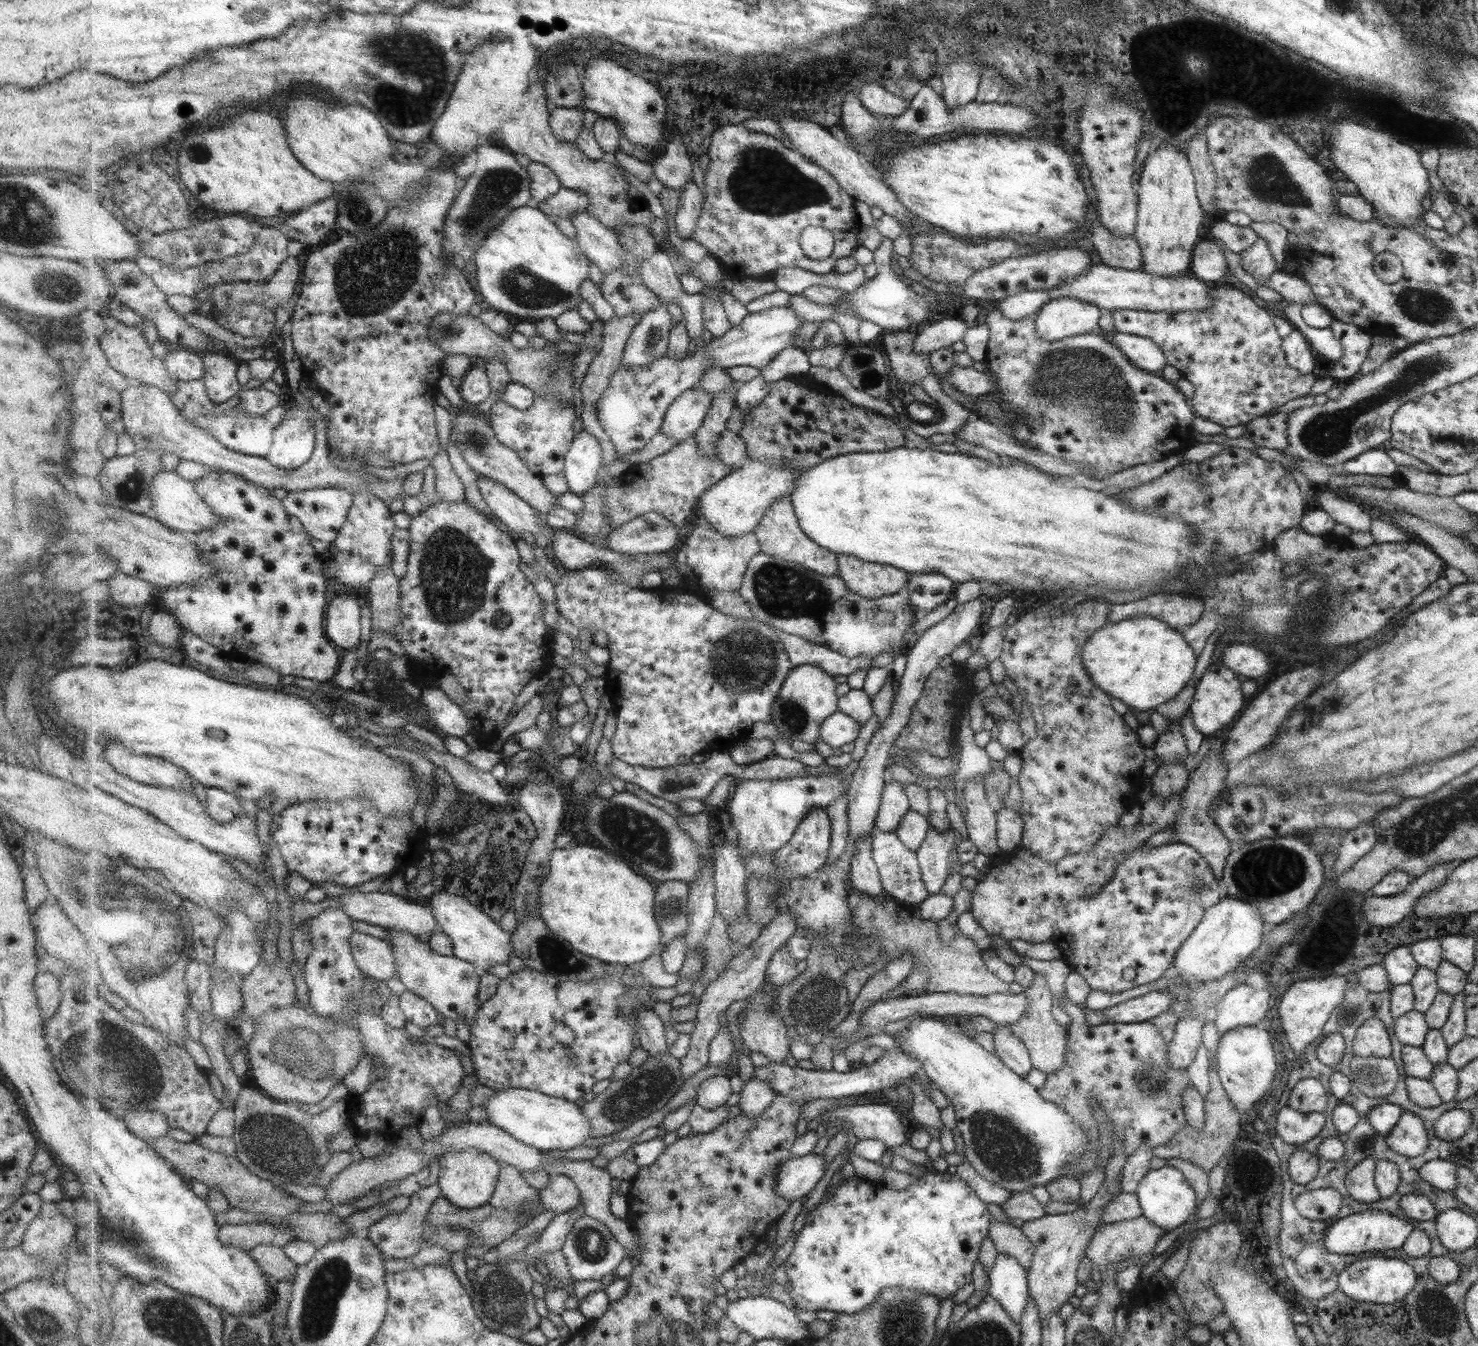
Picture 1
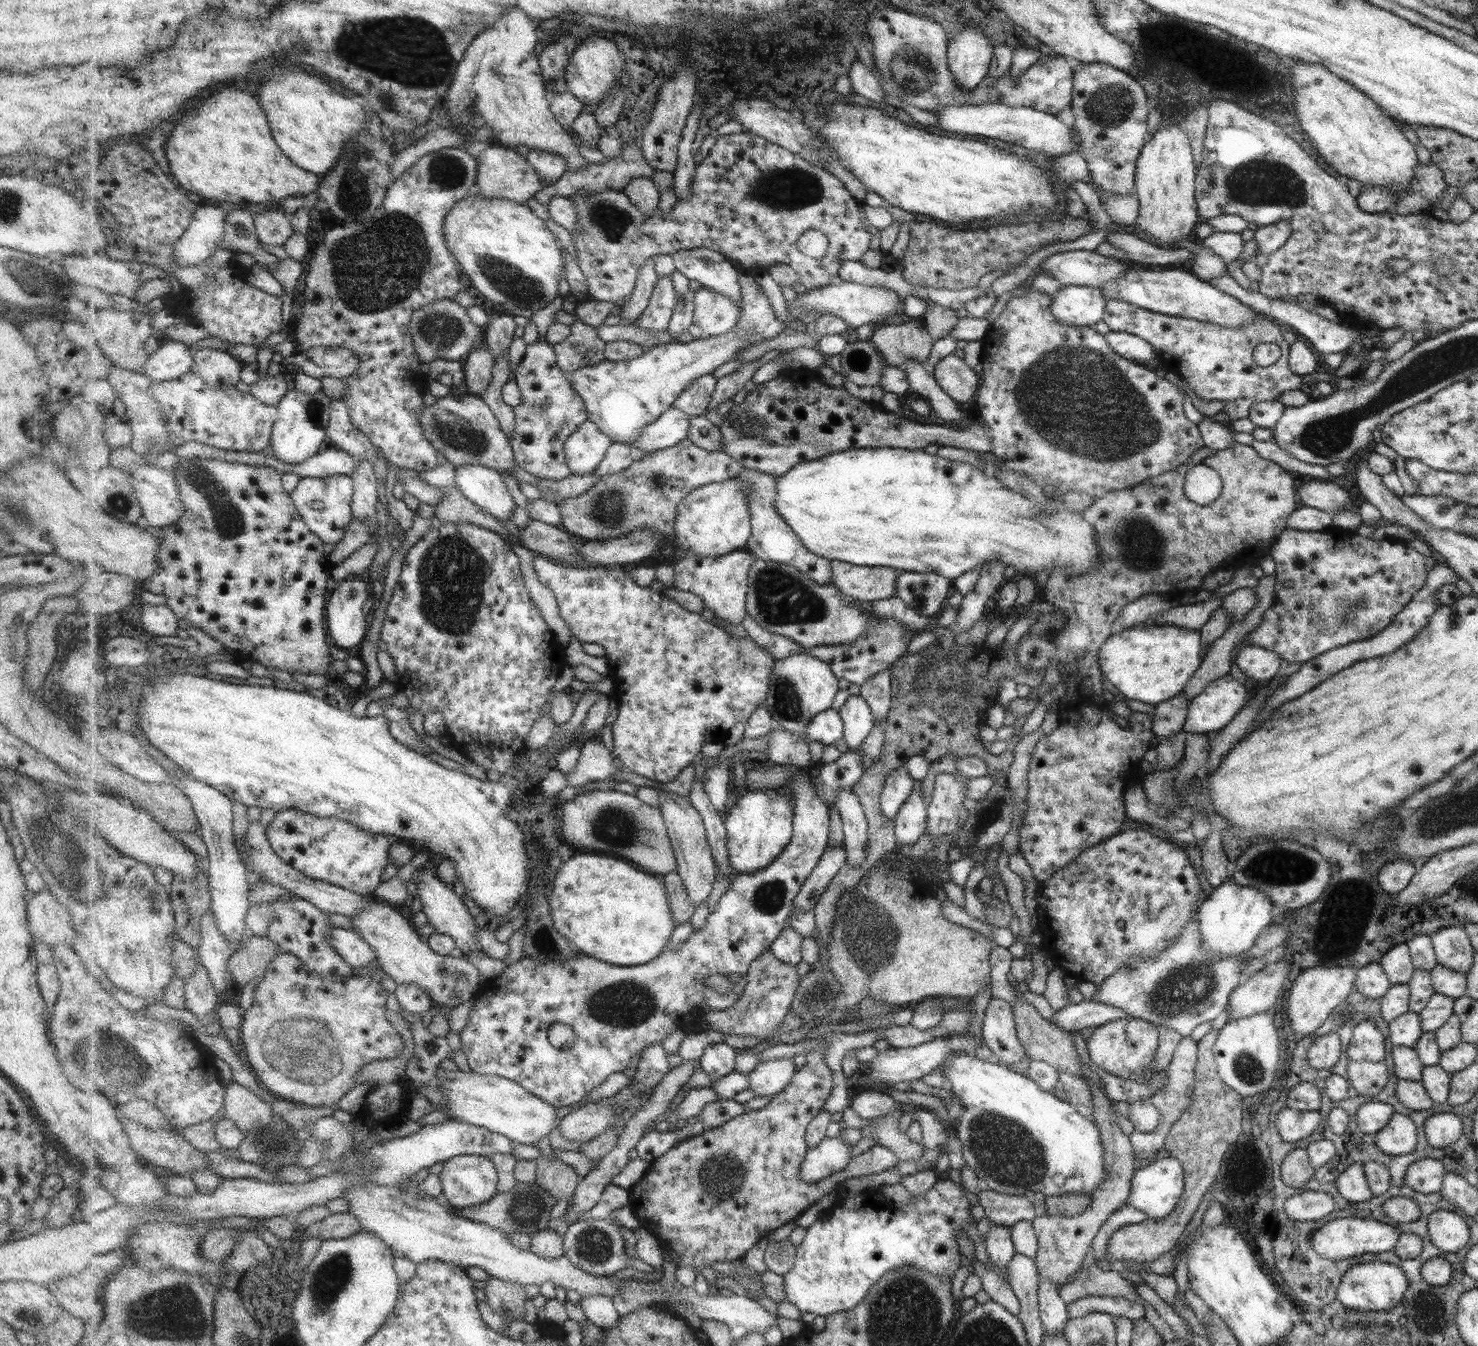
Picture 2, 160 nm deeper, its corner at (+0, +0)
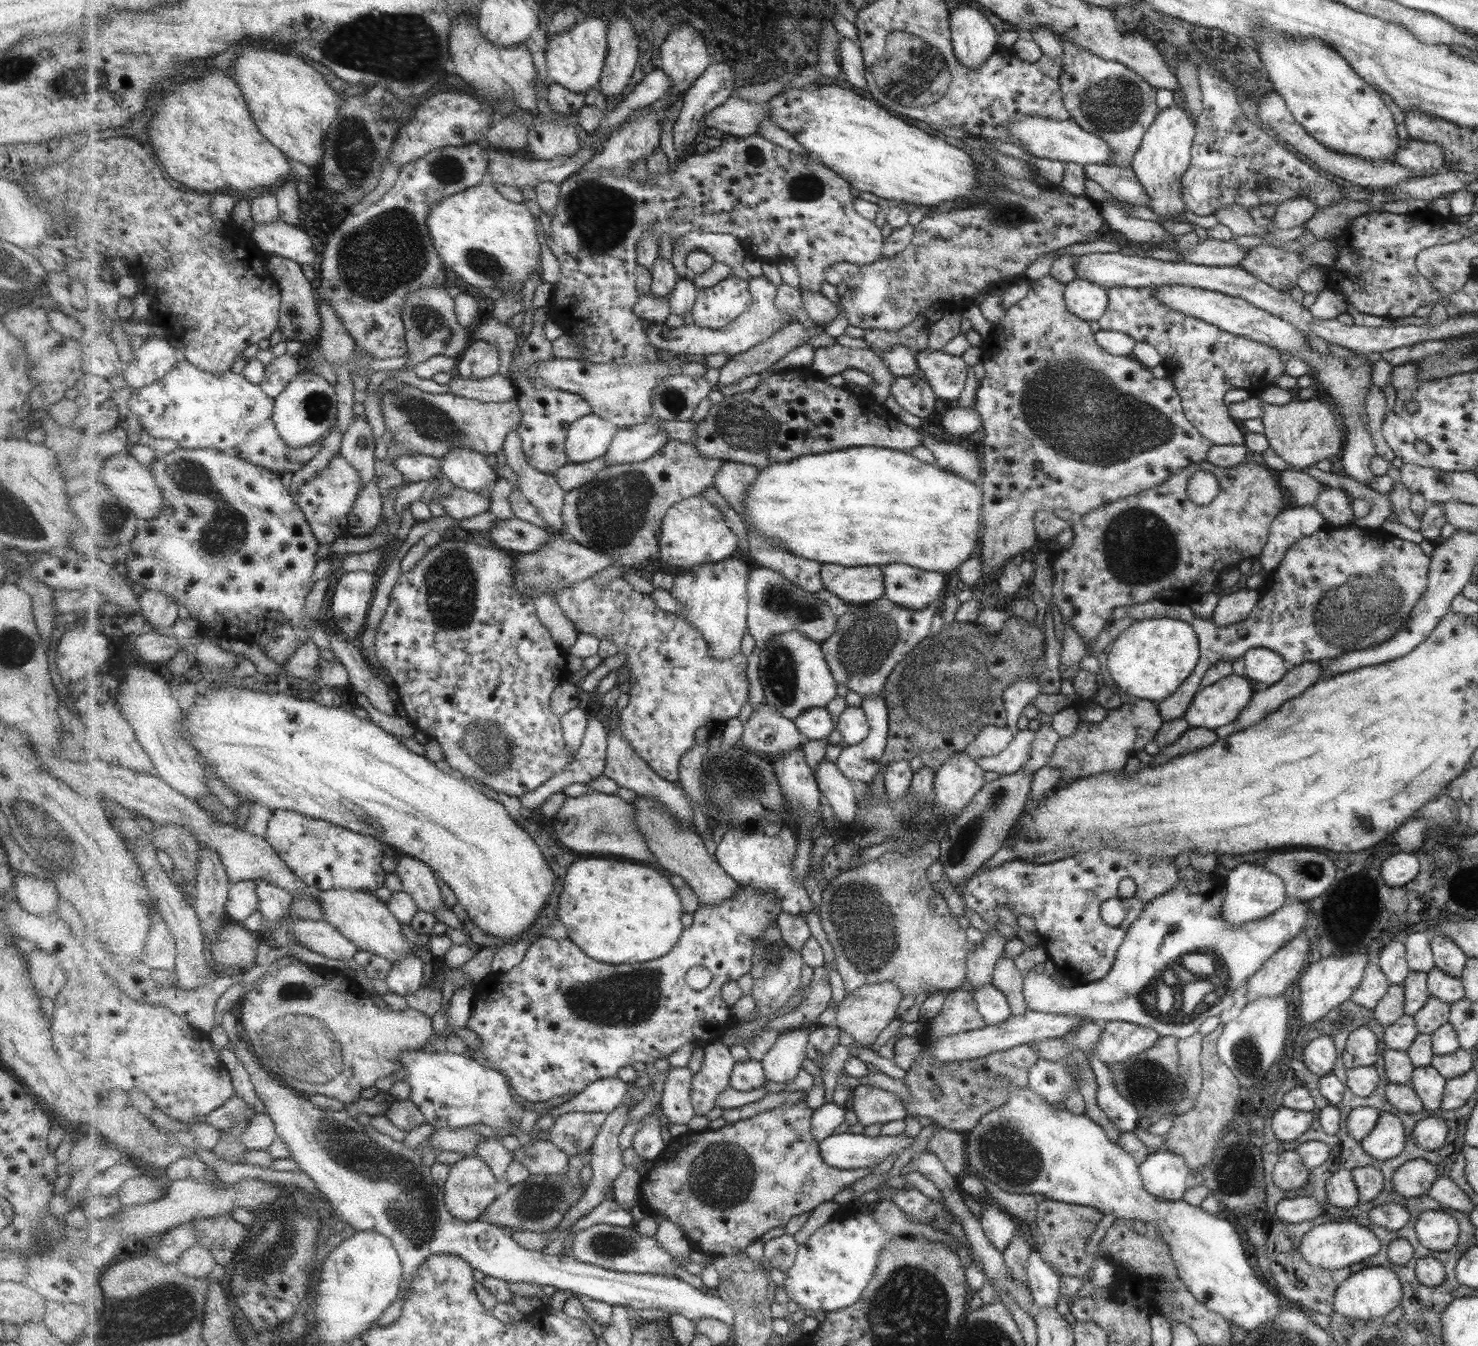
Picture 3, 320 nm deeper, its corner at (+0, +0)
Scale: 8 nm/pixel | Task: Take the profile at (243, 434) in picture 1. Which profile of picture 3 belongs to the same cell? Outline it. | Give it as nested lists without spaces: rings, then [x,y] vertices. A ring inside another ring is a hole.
[[[185,359],[177,361],[164,377],[153,384],[144,389],[133,390],[128,408],[138,416],[138,422],[147,437],[171,438],[186,449],[235,450],[237,445],[244,443],[250,432],[274,415],[275,402],[263,391],[261,385],[251,382],[243,373],[237,374],[232,368],[222,375],[216,375]]]

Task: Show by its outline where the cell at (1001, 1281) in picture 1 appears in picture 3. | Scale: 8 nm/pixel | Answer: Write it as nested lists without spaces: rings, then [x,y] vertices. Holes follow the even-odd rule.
[[[993,1201],[981,1203],[981,1217],[978,1218],[985,1238],[1001,1253],[1005,1250],[1009,1239],[1016,1232],[1016,1220],[1012,1218],[1005,1210],[997,1206]]]

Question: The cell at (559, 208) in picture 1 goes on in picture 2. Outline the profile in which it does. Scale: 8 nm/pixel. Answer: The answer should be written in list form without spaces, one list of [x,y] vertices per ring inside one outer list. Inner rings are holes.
[[[625,142],[621,144],[621,153],[613,158],[606,158],[605,162],[600,165],[591,164],[585,170],[577,170],[577,172],[567,172],[555,184],[547,185],[545,189],[540,190],[533,196],[541,205],[549,206],[553,197],[564,196],[571,198],[575,193],[600,193],[606,188],[623,191],[624,188],[635,178],[653,179],[655,170],[645,160],[644,152],[641,144],[637,142]]]

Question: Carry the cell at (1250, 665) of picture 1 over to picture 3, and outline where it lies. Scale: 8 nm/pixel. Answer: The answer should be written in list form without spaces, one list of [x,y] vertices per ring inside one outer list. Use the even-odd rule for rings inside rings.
[[[1250,649],[1242,657],[1244,664],[1243,676],[1263,682],[1267,686],[1282,680],[1283,674],[1287,672],[1282,655],[1275,654],[1268,649]]]

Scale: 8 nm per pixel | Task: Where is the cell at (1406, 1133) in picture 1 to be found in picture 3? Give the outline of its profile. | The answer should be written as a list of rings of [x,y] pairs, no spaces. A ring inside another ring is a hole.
[[[1379,1111],[1377,1122],[1371,1132],[1359,1144],[1367,1156],[1377,1161],[1395,1158],[1401,1154],[1405,1141],[1405,1131],[1395,1115]]]

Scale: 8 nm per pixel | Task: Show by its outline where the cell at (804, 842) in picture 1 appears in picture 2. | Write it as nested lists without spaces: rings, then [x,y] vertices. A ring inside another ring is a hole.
[[[791,766],[788,780],[787,783],[790,786],[790,792],[792,792],[792,797],[794,798],[795,818],[792,841],[785,849],[785,853],[781,854],[779,859],[766,869],[758,870],[758,872],[754,872],[753,874],[735,876],[729,884],[729,889],[718,900],[713,911],[709,913],[704,927],[702,929],[695,929],[695,932],[693,932],[680,947],[674,947],[669,944],[666,946],[666,950],[664,950],[657,959],[639,966],[615,966],[614,964],[597,960],[597,958],[589,958],[589,956],[585,956],[585,954],[577,954],[569,960],[559,962],[547,962],[531,957],[523,957],[519,962],[505,967],[501,973],[501,998],[499,998],[498,976],[491,979],[489,988],[487,988],[485,984],[485,1004],[483,1004],[483,993],[479,992],[479,996],[469,1012],[470,1021],[459,1033],[461,1047],[468,1059],[470,1069],[477,1072],[477,1074],[483,1074],[483,1076],[485,1076],[485,1074],[493,1074],[493,1076],[501,1076],[501,1078],[507,1078],[517,1082],[520,1086],[523,1086],[523,1089],[530,1091],[533,1095],[550,1103],[551,1106],[555,1108],[561,1106],[571,1107],[585,1099],[590,1092],[597,1089],[597,1086],[601,1086],[603,1082],[606,1082],[607,1078],[619,1072],[623,1072],[623,1070],[627,1070],[631,1058],[633,1059],[635,1055],[642,1056],[644,1050],[654,1042],[663,1042],[678,1028],[691,1028],[691,1026],[693,1026],[693,1028],[699,1028],[702,1025],[701,1023],[699,1024],[699,1020],[701,1020],[701,1016],[703,1016],[705,1004],[707,1005],[705,990],[707,990],[708,984],[704,983],[704,978],[715,975],[745,974],[750,971],[751,965],[759,958],[759,955],[762,955],[767,949],[771,948],[774,942],[778,940],[779,935],[786,929],[786,926],[789,924],[788,920],[790,920],[790,915],[794,912],[795,899],[799,896],[803,885],[807,882],[811,873],[814,872],[815,867],[819,864],[823,854],[825,854],[828,849],[829,824],[831,824],[831,818],[829,818],[830,808],[827,806],[825,800],[821,798],[820,792],[815,788],[813,779],[811,779],[807,769]],[[555,1022],[562,1022],[563,1024],[569,1024],[569,1026],[573,1027],[577,1037],[573,1048],[563,1050],[551,1044],[549,1030]]]

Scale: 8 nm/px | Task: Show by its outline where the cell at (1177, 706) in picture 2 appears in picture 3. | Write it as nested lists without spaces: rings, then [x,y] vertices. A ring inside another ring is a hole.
[[[1358,522],[1355,525],[1338,528],[1326,526],[1292,544],[1276,568],[1260,578],[1256,589],[1258,602],[1243,621],[1224,627],[1217,626],[1213,624],[1211,618],[1201,619],[1194,616],[1187,605],[1172,605],[1155,600],[1128,605],[1125,611],[1127,617],[1137,621],[1163,617],[1179,619],[1189,623],[1197,635],[1199,651],[1202,652],[1198,664],[1173,694],[1156,703],[1162,722],[1169,722],[1183,717],[1195,693],[1202,687],[1201,682],[1206,670],[1220,660],[1234,661],[1241,659],[1247,650],[1268,649],[1282,655],[1293,665],[1307,661],[1317,663],[1327,658],[1338,658],[1340,654],[1351,651],[1369,649],[1395,637],[1396,632],[1406,624],[1407,616],[1411,614],[1419,598],[1426,593],[1427,574],[1429,574],[1429,557],[1419,550],[1418,544],[1411,544],[1399,538],[1399,534],[1387,533],[1379,527]]]

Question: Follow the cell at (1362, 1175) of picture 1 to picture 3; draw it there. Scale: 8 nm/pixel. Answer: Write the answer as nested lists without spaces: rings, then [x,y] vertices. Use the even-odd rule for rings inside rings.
[[[1339,1169],[1325,1183],[1327,1203],[1333,1208],[1352,1208],[1357,1205],[1355,1185],[1350,1170]]]

